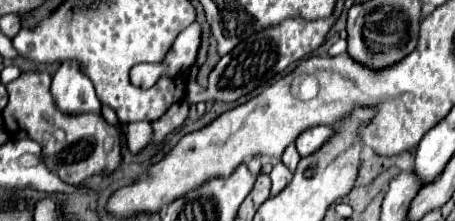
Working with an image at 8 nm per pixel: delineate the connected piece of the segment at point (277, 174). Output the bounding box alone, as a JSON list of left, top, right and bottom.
[270,162,292,196]

